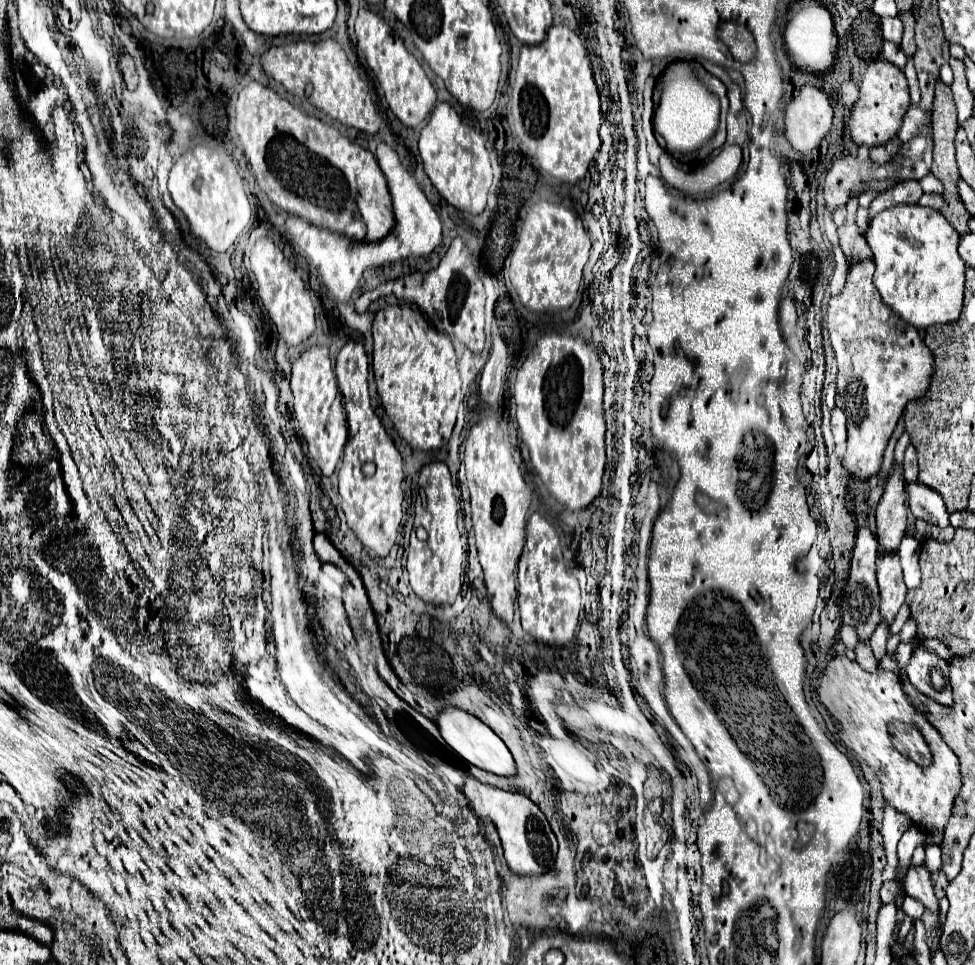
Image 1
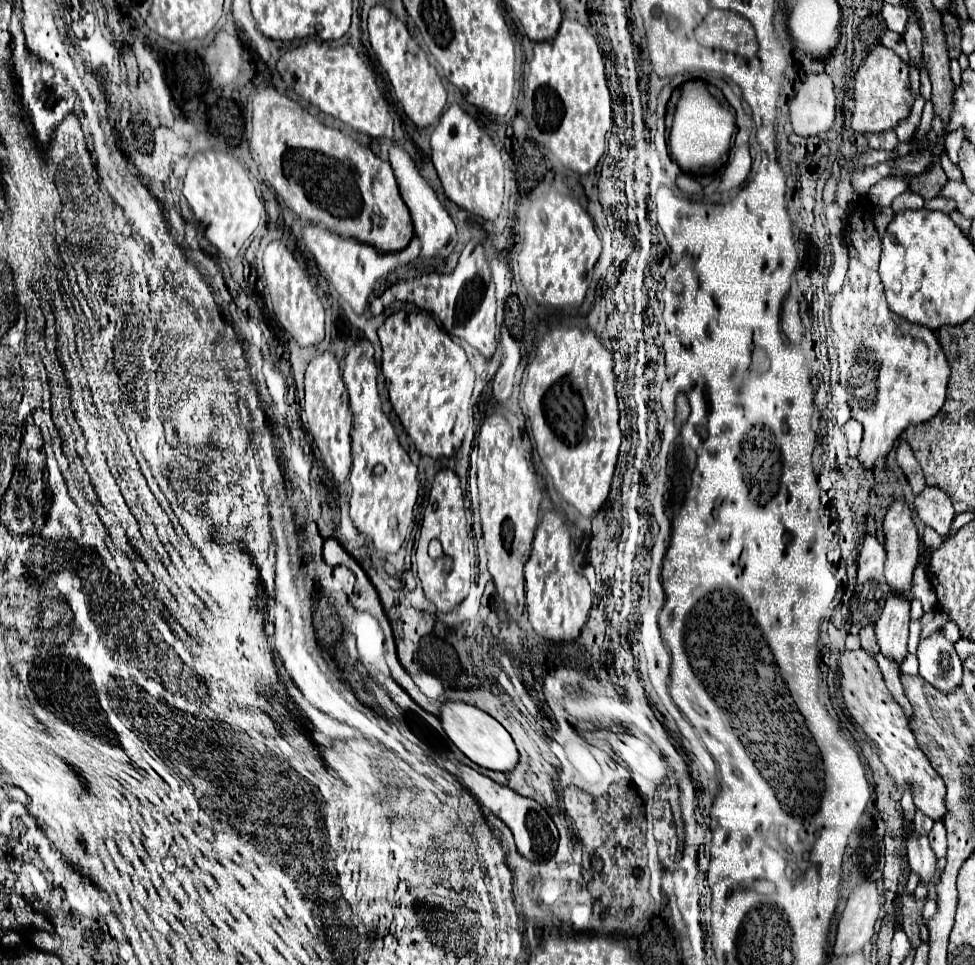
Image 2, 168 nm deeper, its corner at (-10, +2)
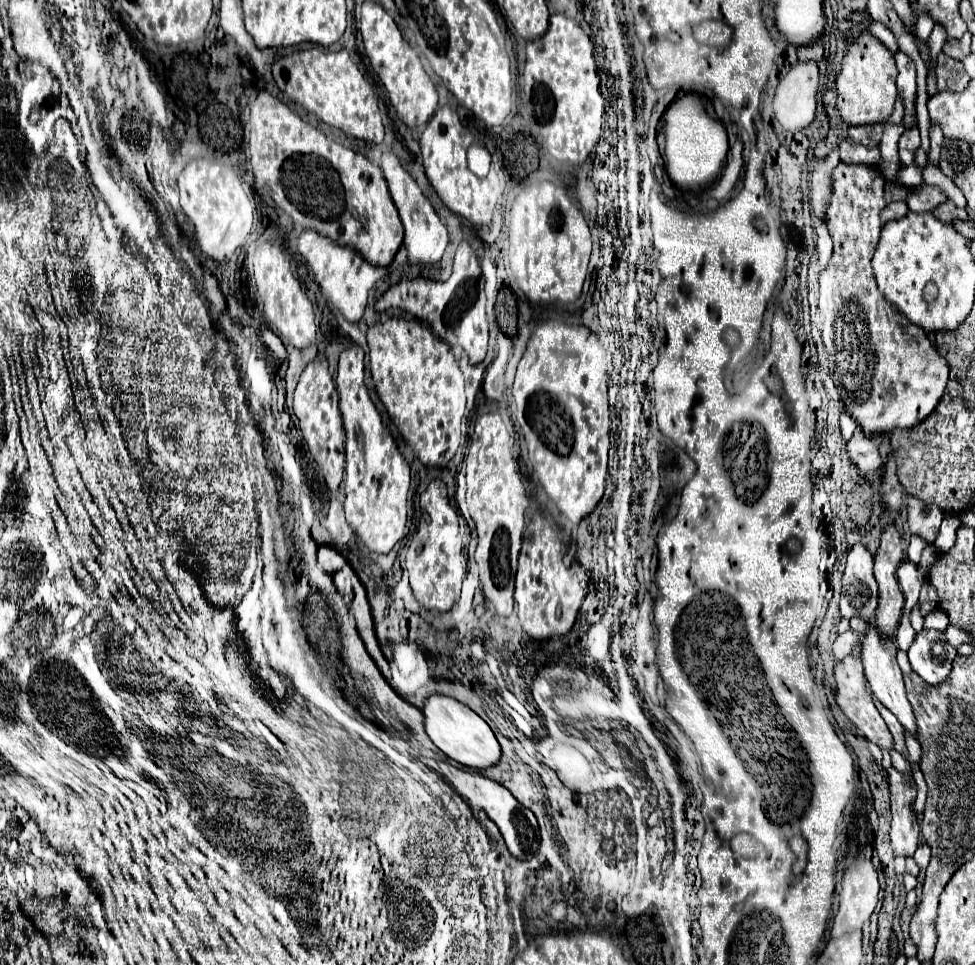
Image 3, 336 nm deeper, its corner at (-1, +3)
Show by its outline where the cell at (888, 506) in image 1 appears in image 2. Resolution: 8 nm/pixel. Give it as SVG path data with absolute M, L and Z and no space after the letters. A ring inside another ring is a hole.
M894 500L884 516L886 564L884 576L892 590L908 594L912 570L918 564L920 538L912 520L912 510L904 500Z

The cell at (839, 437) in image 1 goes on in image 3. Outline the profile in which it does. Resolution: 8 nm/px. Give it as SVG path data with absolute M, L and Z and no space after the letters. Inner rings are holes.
M861 429L855 431L855 435L851 437L851 441L847 443L847 451L849 451L849 457L851 461L863 471L877 471L881 469L883 461L879 457L879 451L877 451L877 441L869 435L865 435Z

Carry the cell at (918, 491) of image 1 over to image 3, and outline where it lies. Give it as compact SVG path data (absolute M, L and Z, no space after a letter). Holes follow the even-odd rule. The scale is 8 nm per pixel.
M907 497L907 523L913 535L931 545L937 537L941 519L943 511L937 505L927 505L915 497Z

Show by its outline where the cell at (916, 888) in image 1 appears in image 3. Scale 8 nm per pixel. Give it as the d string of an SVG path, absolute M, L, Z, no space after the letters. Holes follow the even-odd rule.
M895 767L889 771L889 787L891 787L891 845L895 857L913 855L919 847L919 823L913 809L913 801L917 797L915 781L911 773L899 773Z

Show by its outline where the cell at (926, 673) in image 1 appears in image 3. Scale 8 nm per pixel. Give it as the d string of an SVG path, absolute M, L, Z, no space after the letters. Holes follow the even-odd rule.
M919 631L909 649L913 671L929 685L939 685L949 677L955 657L957 651L945 641L941 631Z

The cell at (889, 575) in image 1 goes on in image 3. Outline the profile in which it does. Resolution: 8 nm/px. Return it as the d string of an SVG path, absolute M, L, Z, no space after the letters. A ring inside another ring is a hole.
M869 627L869 635L865 637L863 641L863 651L861 651L861 659L863 659L863 667L865 667L865 677L869 681L869 687L873 691L873 695L899 719L899 723L903 725L903 729L917 737L917 723L915 723L915 715L913 715L913 709L907 701L907 695L905 695L905 685L903 685L903 673L897 665L897 659L895 659L895 653L897 653L897 647L891 639L883 639L879 637L877 629L875 627Z

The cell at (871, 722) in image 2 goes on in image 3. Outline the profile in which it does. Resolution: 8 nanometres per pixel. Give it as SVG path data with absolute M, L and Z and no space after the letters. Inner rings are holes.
M845 657L843 661L839 661L839 665L835 667L835 681L837 681L837 691L835 691L837 705L849 717L849 721L859 729L859 733L865 739L869 739L871 743L875 743L879 747L891 749L893 747L893 737L891 737L891 733L889 733L883 717L879 715L879 711L877 711L877 707L873 703L871 693L867 691L867 683L865 683L865 677L863 677L861 659L859 657Z

